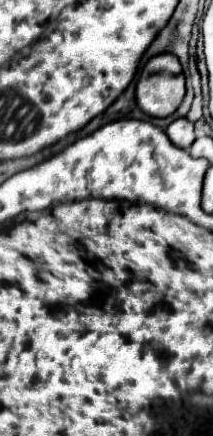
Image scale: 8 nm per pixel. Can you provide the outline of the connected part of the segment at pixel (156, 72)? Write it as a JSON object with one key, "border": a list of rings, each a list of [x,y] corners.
{"border":[[[157,54],[147,60],[135,86],[139,108],[155,118],[177,110],[185,96],[185,76],[175,54]]]}

